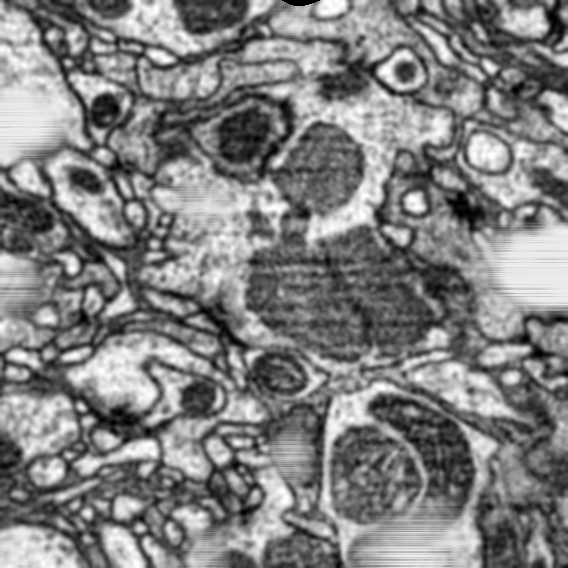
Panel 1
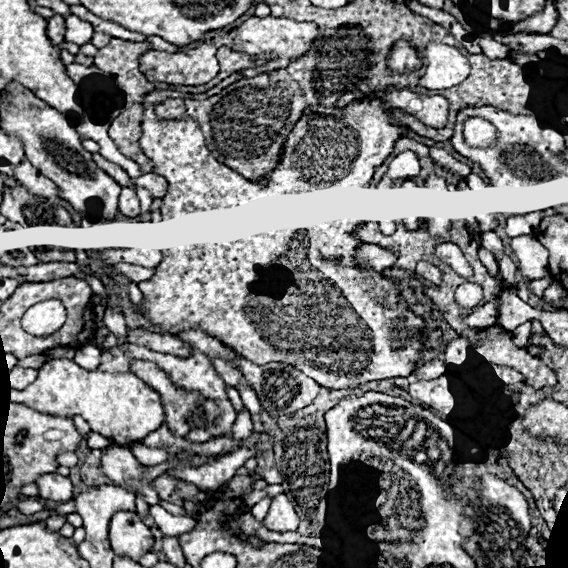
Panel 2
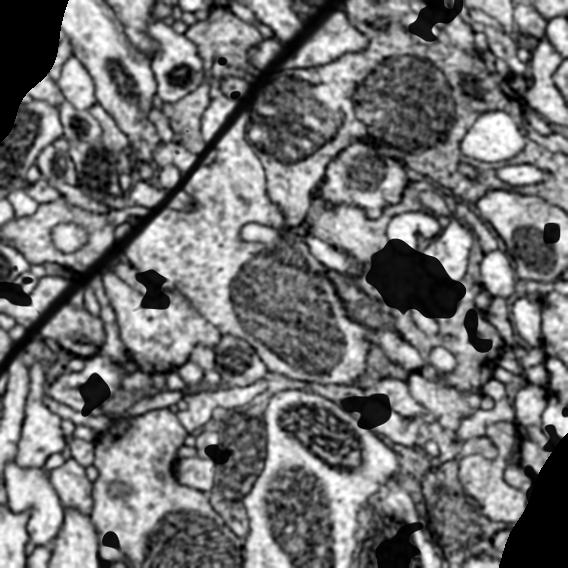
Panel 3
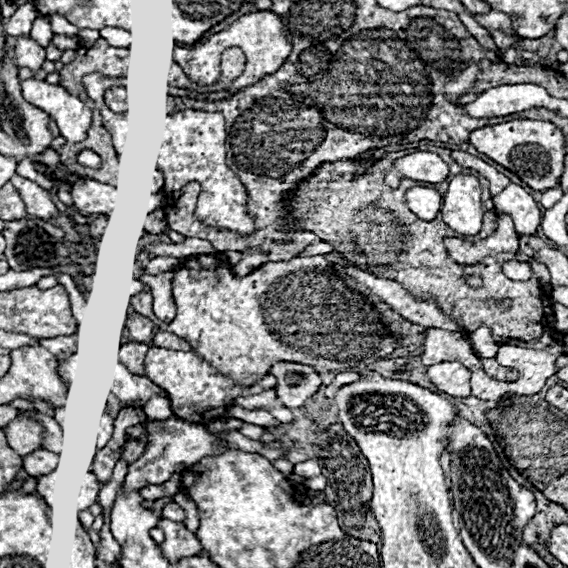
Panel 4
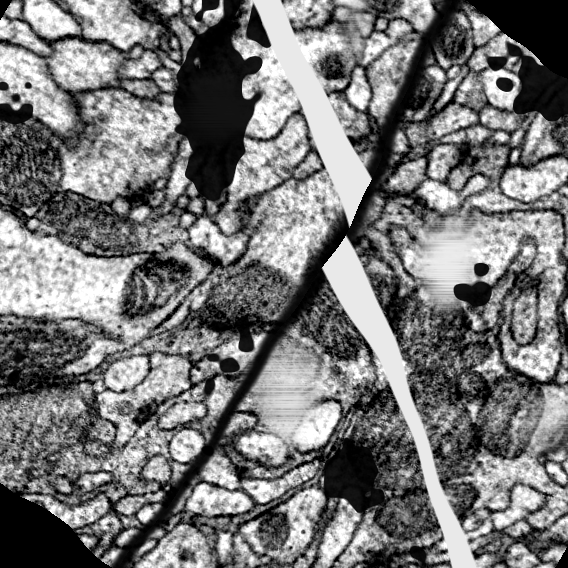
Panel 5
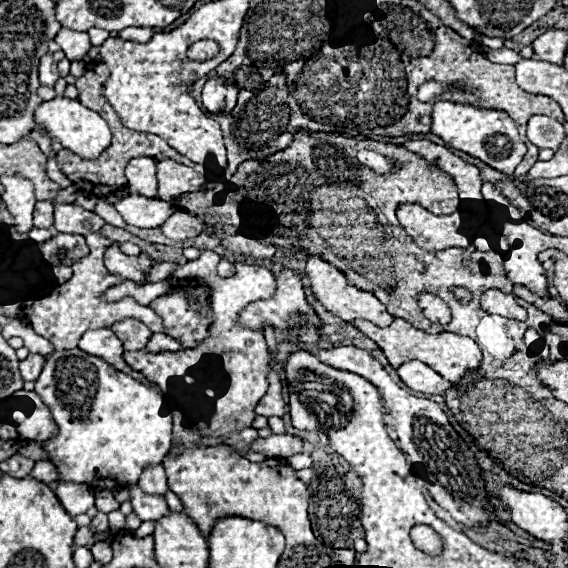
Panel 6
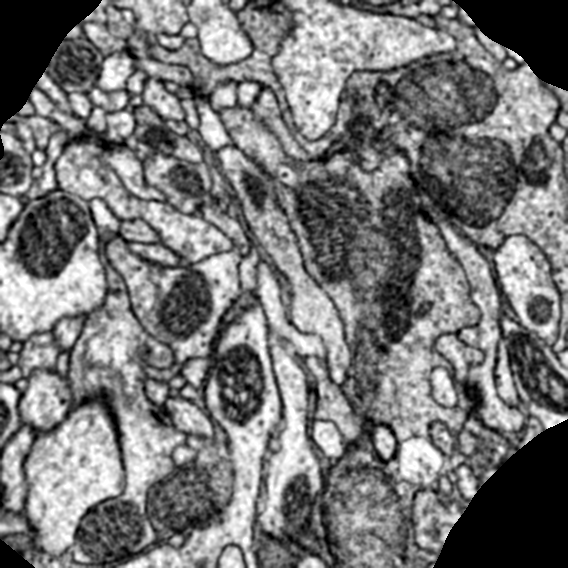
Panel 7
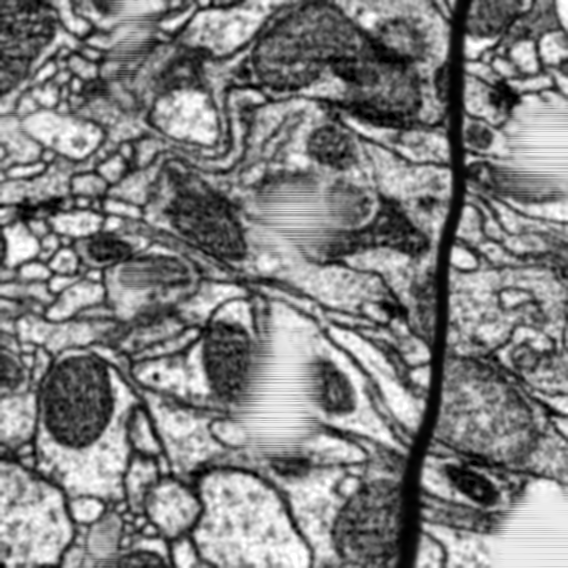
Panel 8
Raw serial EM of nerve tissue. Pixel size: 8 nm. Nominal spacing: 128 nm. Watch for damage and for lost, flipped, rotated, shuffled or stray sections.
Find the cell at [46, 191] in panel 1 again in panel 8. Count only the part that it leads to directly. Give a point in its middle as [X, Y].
[79, 223]

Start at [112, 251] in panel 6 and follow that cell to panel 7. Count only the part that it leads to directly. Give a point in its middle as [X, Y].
[166, 172]

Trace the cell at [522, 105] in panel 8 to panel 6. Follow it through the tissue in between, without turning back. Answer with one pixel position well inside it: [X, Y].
[545, 133]

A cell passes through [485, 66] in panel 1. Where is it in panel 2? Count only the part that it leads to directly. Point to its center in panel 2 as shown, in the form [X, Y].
[494, 50]

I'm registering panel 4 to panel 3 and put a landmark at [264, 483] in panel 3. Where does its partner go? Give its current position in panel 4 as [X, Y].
[373, 484]

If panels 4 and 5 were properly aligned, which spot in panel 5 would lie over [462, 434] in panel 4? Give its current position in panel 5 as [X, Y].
[69, 363]

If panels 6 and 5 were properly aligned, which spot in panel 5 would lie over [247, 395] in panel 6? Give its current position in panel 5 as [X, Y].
[221, 211]

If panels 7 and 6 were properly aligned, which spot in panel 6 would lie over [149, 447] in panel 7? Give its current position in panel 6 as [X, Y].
[284, 496]

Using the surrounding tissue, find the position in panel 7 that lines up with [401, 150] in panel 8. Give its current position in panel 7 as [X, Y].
[445, 240]

